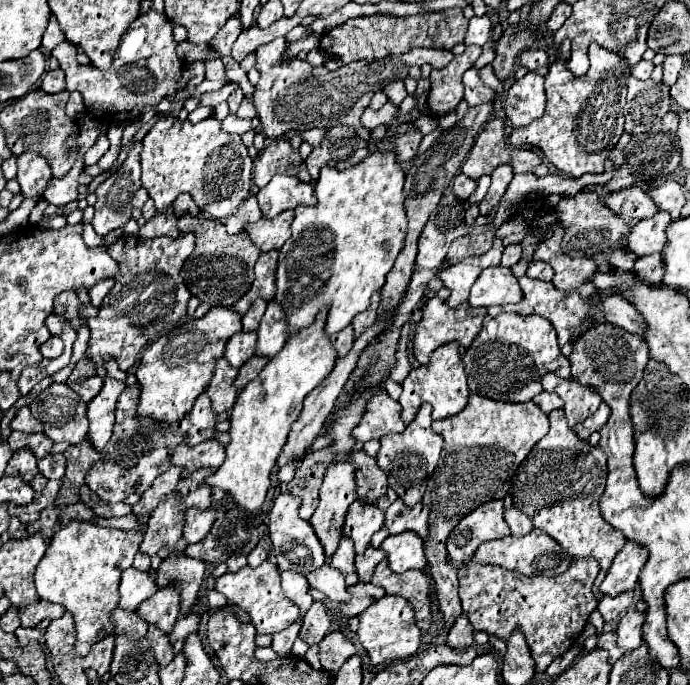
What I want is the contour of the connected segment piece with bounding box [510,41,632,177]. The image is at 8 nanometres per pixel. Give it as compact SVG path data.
M564 41L556 51L556 61L552 63L546 75L546 111L540 119L532 121L526 127L514 129L510 135L510 143L514 147L534 145L538 147L544 157L562 173L572 177L582 177L584 173L604 173L604 161L608 151L618 143L620 135L624 133L624 105L626 105L626 79L630 77L632 69L626 69L626 61L618 57L618 53L610 53L608 49L600 49L598 43L590 43L590 69L586 75L576 77L568 67L566 61L570 57L570 41Z

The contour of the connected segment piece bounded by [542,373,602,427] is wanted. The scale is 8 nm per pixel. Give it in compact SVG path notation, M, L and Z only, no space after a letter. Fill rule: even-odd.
M546 373L542 377L542 385L546 391L554 391L562 397L562 401L566 403L564 411L570 427L588 419L602 403L602 397L596 391L592 391L590 387L584 387L576 379L560 379L554 373Z

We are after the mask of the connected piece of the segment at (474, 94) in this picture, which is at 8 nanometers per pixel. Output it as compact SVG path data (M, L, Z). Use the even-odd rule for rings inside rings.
M468 69L462 77L464 81L464 87L466 87L466 93L464 93L464 99L468 101L468 105L478 105L478 103L486 103L486 101L492 101L496 97L494 89L490 87L484 87L484 83L480 81L480 71L478 69Z

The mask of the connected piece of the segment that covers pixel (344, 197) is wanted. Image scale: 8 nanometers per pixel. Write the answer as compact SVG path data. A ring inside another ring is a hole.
M374 151L374 153L370 153L370 157L366 157L366 161L360 161L358 165L352 165L350 169L342 169L342 171L332 169L332 167L328 167L328 165L322 167L320 179L318 179L316 191L314 191L318 203L316 203L314 207L296 207L296 209L294 209L294 211L296 211L296 217L294 217L294 221L292 221L292 237L284 243L284 247L280 249L280 257L278 257L276 297L274 297L274 301L278 301L278 303L284 307L286 315L288 315L290 333L296 333L298 329L310 325L310 323L314 321L316 313L320 311L320 307L324 307L324 305L330 305L330 313L328 313L328 321L326 321L326 329L324 329L328 335L338 333L340 329L344 329L346 325L350 325L352 319L354 319L358 313L362 313L362 311L366 311L366 309L370 307L370 297L372 297L372 293L376 293L378 289L382 289L388 271L392 269L394 259L398 257L398 253L400 253L400 249L402 249L402 245L404 245L406 223L408 223L408 221L406 221L406 209L404 209L404 199L406 199L406 195L404 195L404 179L406 179L406 175L404 175L400 163L396 161L394 151Z

